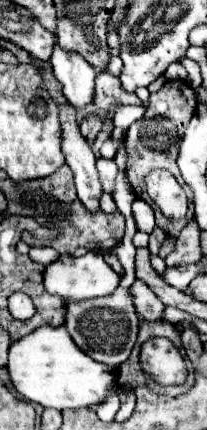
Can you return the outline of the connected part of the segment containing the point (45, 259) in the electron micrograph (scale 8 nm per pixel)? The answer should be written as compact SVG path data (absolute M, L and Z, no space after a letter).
M32 247L28 255L33 261L43 265L48 265L60 257L60 253L51 247Z

